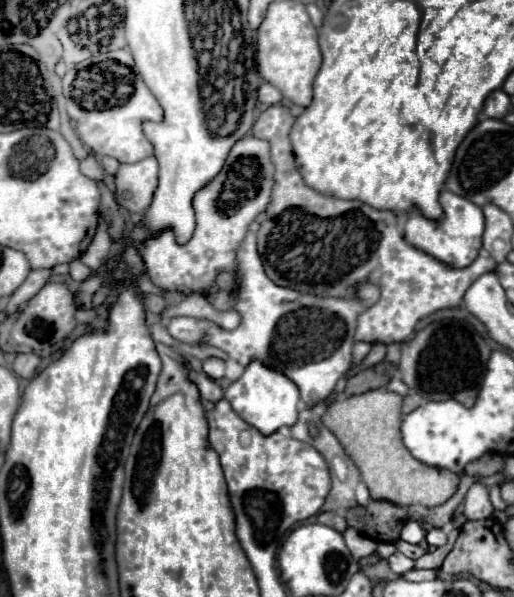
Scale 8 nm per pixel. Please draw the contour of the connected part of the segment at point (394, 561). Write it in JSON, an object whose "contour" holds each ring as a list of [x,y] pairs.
{"contour":[[[395,552],[395,554],[389,558],[389,566],[391,566],[391,570],[393,570],[395,574],[403,574],[403,572],[407,572],[407,570],[413,568],[413,560],[407,558],[407,556],[403,556],[401,552]]]}

